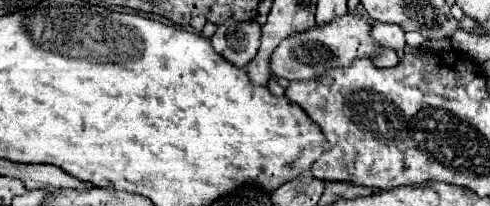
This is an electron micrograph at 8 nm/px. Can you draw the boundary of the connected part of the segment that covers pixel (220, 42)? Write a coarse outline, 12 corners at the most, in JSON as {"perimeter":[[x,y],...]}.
{"perimeter":[[230,18],[210,42],[238,68],[256,56],[262,30],[256,20]]}

